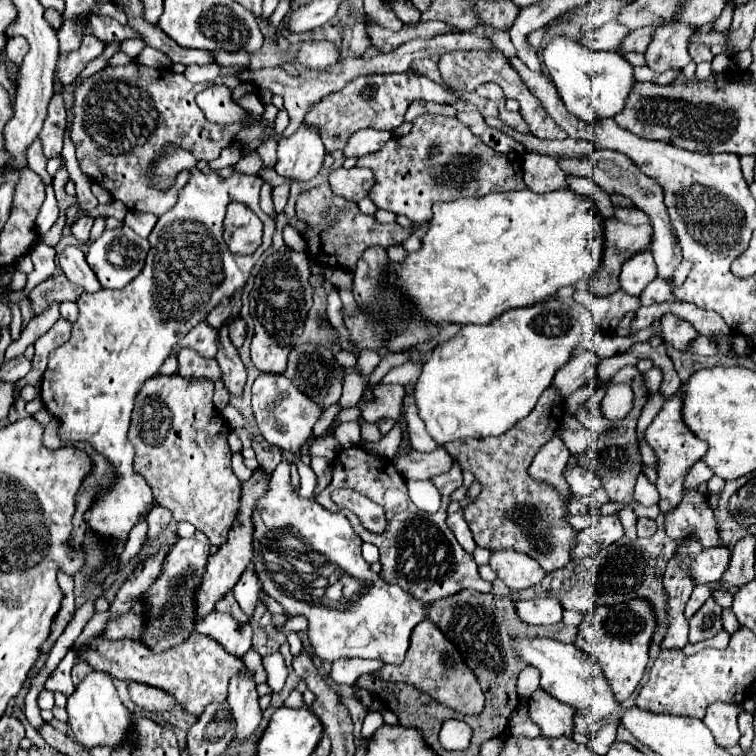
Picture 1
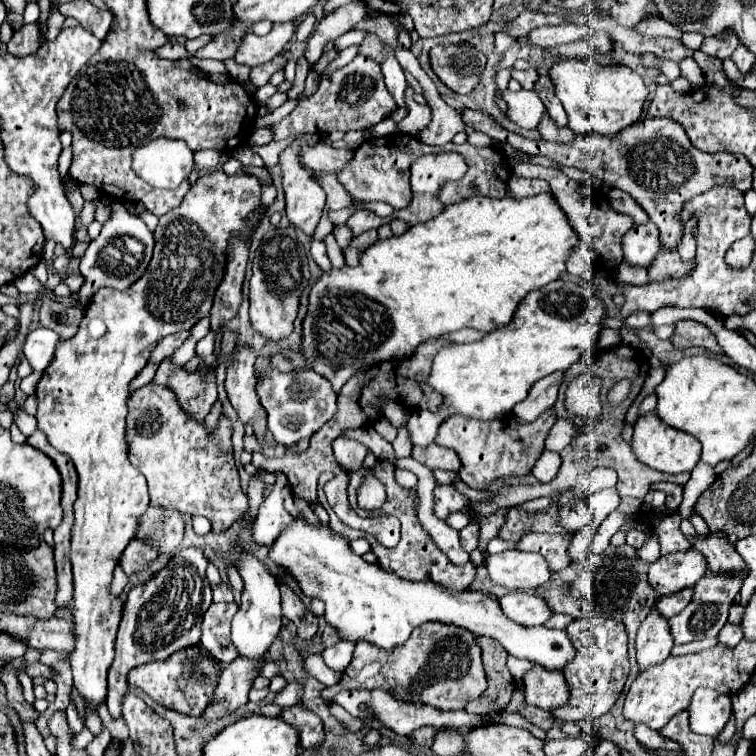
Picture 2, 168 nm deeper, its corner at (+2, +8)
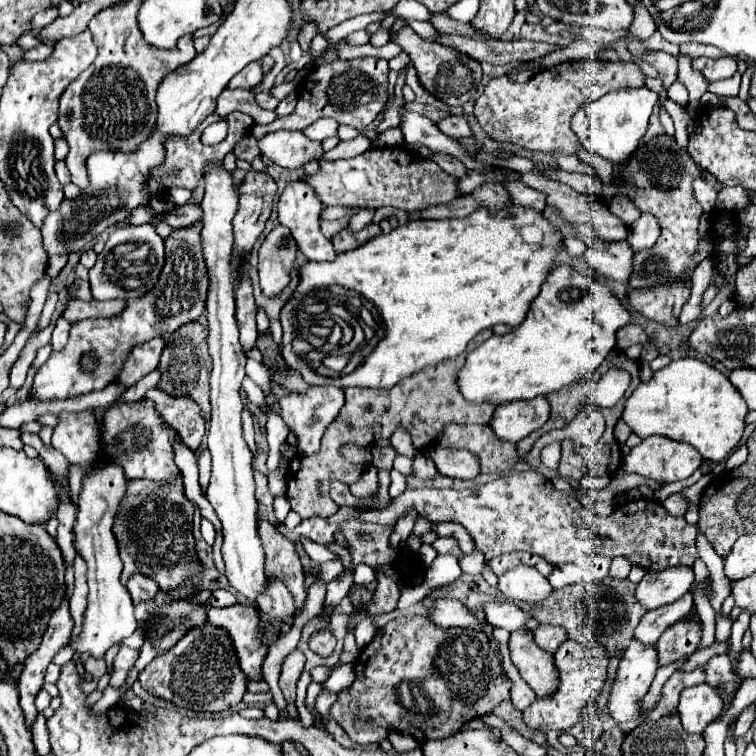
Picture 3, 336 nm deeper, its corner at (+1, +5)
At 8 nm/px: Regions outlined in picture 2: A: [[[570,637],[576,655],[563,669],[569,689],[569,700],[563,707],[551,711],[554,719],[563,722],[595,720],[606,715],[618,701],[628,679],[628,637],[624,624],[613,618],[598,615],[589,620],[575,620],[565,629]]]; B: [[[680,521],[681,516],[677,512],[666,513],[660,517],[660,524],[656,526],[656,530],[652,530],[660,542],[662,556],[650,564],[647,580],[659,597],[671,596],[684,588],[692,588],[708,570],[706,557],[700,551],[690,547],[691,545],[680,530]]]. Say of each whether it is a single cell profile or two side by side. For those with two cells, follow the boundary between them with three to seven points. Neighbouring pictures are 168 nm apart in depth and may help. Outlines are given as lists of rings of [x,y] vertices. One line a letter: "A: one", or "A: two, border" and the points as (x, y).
A: one
B: two, border (691, 548), (683, 551), (672, 551), (662, 556)

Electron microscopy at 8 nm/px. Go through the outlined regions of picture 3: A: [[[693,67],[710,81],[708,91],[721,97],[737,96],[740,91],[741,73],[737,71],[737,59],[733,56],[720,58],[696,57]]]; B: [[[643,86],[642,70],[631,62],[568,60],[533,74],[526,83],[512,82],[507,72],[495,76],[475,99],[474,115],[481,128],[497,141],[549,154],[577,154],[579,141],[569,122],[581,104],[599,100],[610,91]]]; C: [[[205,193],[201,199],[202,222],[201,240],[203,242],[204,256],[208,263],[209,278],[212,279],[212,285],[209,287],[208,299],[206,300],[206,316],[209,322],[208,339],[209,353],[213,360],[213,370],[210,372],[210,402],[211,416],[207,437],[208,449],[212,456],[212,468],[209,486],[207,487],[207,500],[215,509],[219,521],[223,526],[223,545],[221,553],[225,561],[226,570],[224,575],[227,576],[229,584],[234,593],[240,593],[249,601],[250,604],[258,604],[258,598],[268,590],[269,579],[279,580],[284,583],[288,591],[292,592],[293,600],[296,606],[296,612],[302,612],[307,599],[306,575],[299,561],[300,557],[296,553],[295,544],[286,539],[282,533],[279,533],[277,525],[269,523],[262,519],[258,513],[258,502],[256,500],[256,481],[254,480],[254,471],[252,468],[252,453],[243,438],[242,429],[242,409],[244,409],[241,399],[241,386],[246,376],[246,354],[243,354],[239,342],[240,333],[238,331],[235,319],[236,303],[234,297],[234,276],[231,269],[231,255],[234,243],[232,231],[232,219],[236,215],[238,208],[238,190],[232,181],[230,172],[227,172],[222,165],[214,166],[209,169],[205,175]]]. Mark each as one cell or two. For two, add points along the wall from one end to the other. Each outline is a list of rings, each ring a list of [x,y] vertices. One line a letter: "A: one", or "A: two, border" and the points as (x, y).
A: two, border (737, 71), (726, 78), (714, 80), (710, 83)
B: one
C: two, border (258, 513), (256, 524), (264, 550), (265, 573), (269, 578)

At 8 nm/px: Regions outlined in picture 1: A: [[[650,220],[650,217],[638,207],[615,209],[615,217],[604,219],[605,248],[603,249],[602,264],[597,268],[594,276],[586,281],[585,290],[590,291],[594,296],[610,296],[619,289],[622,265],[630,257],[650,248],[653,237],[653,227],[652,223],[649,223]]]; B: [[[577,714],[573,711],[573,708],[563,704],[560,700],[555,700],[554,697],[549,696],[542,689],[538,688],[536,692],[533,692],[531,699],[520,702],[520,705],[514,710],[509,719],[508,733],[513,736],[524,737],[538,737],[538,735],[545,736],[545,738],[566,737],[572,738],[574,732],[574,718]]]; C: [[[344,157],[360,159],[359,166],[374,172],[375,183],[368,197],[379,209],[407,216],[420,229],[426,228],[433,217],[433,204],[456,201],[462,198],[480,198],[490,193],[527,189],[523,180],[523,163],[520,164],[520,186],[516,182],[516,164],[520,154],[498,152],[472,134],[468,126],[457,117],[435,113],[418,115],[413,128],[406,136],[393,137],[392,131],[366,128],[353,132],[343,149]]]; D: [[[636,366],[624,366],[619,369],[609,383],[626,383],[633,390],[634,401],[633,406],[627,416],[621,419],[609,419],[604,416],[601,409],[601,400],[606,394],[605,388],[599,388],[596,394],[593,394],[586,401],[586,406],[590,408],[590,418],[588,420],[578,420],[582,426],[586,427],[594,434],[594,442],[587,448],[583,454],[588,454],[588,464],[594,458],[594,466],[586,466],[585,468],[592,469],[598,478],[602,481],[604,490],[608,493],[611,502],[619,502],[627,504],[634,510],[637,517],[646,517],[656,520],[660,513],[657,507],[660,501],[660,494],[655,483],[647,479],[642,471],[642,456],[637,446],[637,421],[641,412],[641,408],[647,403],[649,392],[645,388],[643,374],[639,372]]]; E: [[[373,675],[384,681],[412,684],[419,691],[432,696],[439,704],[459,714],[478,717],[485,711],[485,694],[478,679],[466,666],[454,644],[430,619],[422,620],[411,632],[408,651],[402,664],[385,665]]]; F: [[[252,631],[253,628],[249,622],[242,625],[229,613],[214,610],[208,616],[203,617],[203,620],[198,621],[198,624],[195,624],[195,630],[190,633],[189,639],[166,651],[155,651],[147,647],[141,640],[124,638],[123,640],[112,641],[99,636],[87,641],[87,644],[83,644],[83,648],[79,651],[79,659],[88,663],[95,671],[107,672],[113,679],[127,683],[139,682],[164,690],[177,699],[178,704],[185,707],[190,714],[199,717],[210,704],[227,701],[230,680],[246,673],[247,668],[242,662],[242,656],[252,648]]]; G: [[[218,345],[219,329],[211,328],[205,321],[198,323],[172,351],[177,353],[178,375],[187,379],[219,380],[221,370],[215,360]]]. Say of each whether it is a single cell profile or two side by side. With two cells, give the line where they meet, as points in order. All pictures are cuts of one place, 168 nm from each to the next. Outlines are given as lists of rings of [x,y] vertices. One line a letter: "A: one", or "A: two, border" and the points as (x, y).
A: two, border (614, 217), (632, 225), (648, 223)
B: two, border (527, 701), (528, 715), (540, 734)
C: two, border (392, 136), (376, 151), (363, 155), (360, 159)
D: two, border (641, 470), (633, 484), (633, 497), (643, 505), (656, 506)
E: one
F: two, border (195, 628), (199, 633), (215, 639), (228, 652), (241, 659)
G: two, border (177, 353), (184, 346), (189, 346), (201, 355), (214, 357)

